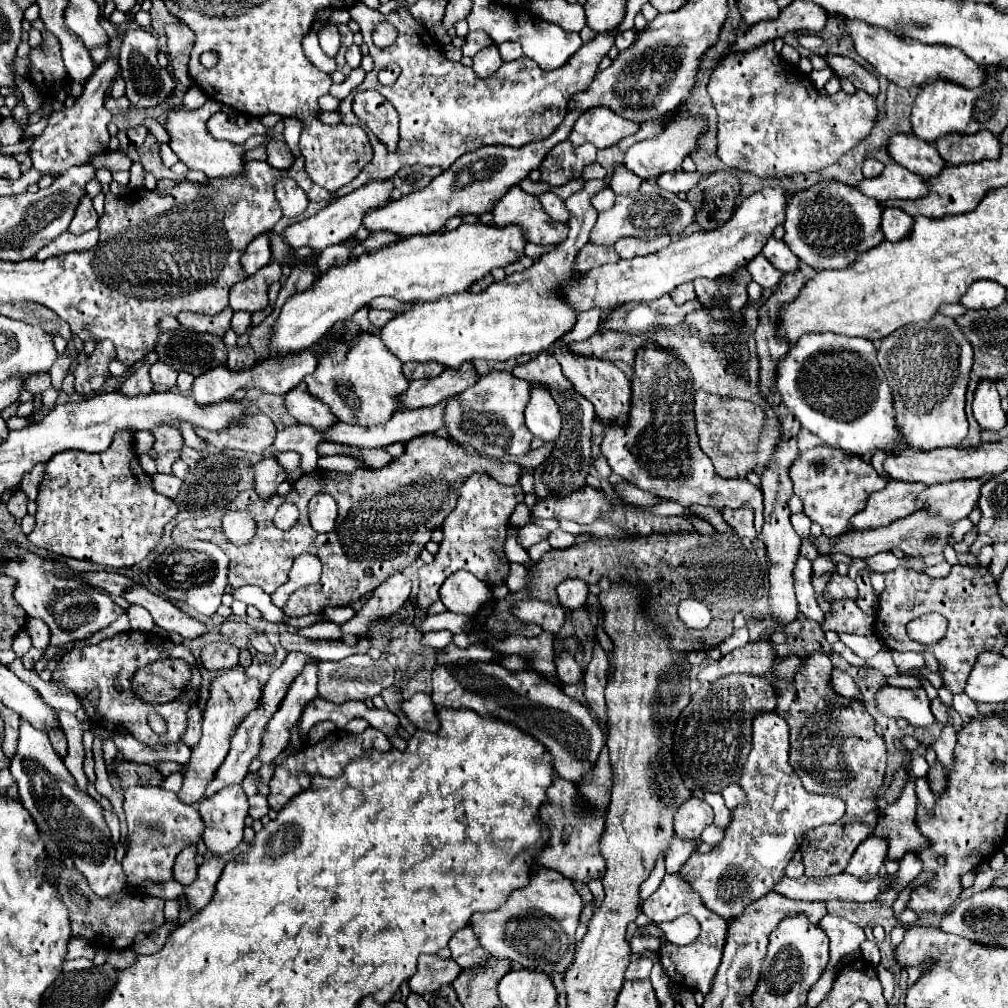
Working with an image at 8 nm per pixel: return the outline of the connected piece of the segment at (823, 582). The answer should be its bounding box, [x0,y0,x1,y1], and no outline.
[812,577,830,603]

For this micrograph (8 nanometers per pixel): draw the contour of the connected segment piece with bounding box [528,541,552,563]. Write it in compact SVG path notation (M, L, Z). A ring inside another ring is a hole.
M542 541L542 543L538 543L538 545L532 545L530 549L528 549L528 555L530 555L530 559L536 563L536 561L540 561L546 553L550 553L552 551L552 547L548 545L548 541Z

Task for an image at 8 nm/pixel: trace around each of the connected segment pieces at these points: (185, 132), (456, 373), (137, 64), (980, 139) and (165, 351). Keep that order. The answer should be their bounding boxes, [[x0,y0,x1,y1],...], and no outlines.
[[164,99,244,179],[400,361,478,409],[120,25,174,107],[932,131,1000,165],[154,329,226,377]]

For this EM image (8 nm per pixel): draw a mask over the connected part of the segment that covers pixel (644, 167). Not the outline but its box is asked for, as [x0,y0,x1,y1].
[624,117,706,179]

